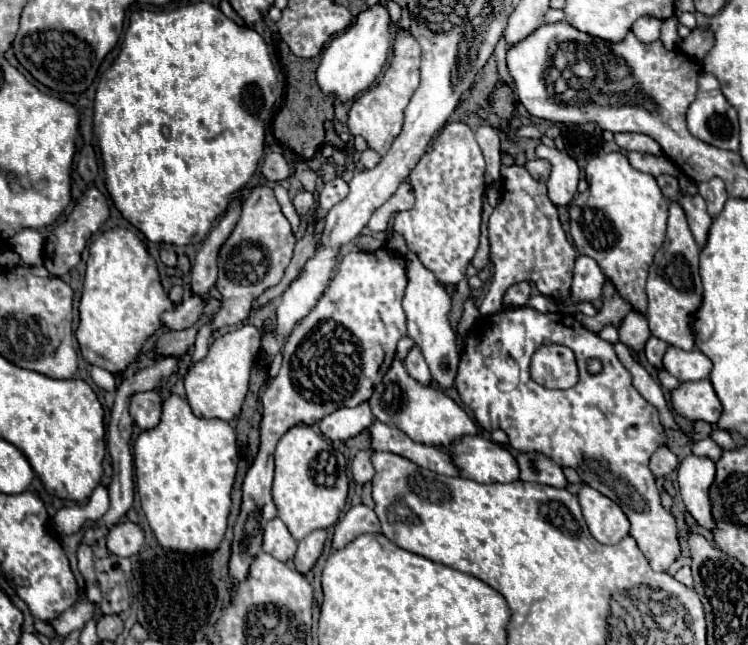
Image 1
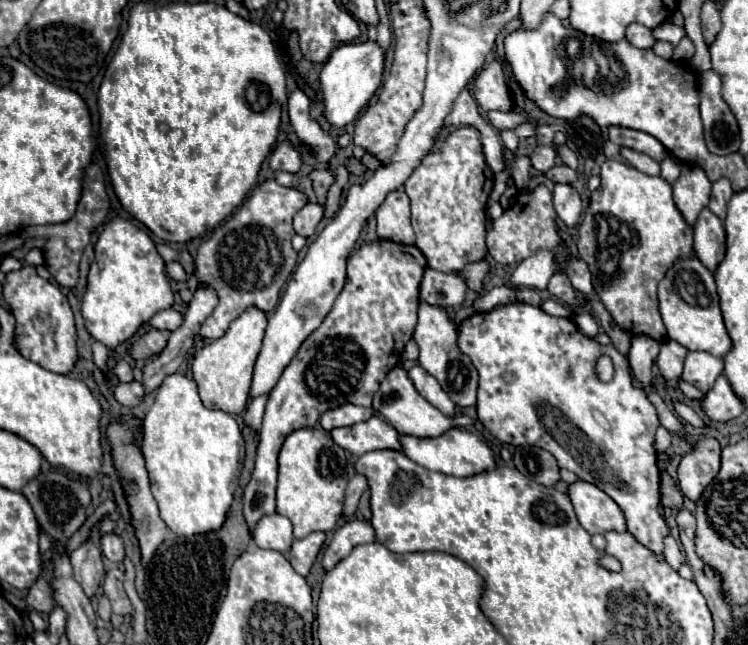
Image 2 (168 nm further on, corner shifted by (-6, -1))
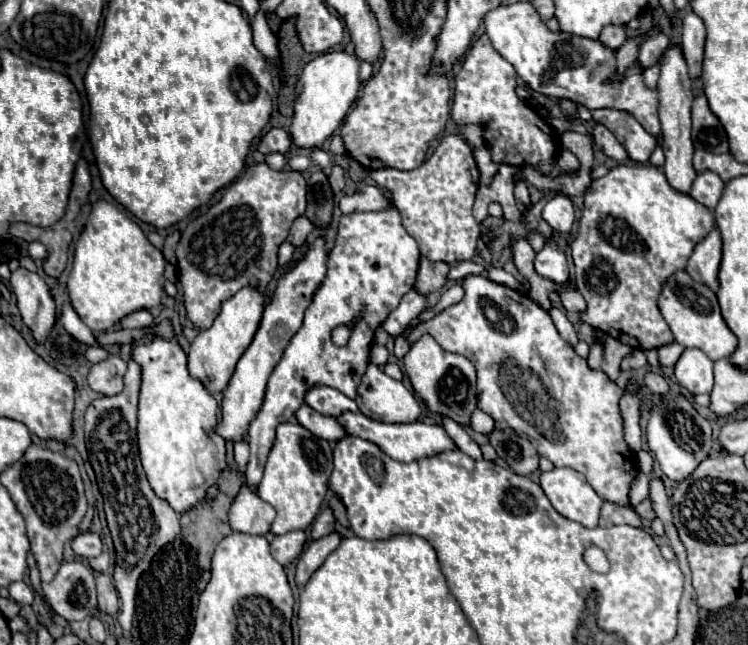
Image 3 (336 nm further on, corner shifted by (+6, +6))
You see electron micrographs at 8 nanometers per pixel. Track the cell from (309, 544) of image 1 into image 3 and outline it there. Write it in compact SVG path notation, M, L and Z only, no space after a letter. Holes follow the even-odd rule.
M298 529L298 531L284 533L284 535L276 535L274 545L270 543L270 551L280 565L288 565L302 553L304 543L306 543L306 535L304 535L304 531Z

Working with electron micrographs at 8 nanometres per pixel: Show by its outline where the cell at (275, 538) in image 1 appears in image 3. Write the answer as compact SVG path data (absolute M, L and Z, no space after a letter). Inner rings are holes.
M242 485L238 497L230 507L230 527L238 533L268 535L276 511L272 505L262 501L246 485Z

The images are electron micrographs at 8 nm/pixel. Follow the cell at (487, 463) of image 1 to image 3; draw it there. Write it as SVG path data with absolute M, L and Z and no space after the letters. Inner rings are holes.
M342 413L338 417L338 421L346 427L346 431L350 435L356 435L356 437L362 437L366 441L376 443L386 455L390 455L396 461L404 461L404 463L418 461L418 459L424 459L424 457L434 457L436 453L444 453L444 451L456 449L456 443L448 437L448 433L444 431L444 427L436 425L436 423L428 425L428 423L416 421L416 423L392 425L392 423L374 421L374 419L366 417L366 415L362 415L362 413Z

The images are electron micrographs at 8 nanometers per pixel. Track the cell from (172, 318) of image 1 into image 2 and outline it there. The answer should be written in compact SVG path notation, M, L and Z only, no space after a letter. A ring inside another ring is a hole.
M168 308L168 310L162 310L158 314L154 314L148 322L152 328L158 328L158 330L176 330L180 324L182 324L182 314L176 312L174 308Z

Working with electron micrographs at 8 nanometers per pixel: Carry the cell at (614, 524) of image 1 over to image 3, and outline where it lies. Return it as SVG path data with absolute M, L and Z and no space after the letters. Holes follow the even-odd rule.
M568 467L552 469L540 475L540 485L560 515L590 529L598 527L602 499L582 473Z

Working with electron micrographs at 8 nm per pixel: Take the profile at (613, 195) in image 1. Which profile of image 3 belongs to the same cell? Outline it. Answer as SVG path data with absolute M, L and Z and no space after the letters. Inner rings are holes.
M616 165L604 177L594 179L584 193L578 235L570 245L576 271L576 289L582 293L588 305L584 321L634 349L656 349L672 343L672 331L660 315L656 299L662 291L662 283L674 271L686 267L694 245L702 241L712 227L712 211L696 203L690 195L674 191L664 173L654 165Z

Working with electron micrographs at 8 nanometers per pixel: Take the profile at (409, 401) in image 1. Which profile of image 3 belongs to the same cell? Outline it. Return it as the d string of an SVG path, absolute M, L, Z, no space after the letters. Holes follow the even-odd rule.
M372 363L358 387L356 403L366 417L382 423L414 423L422 415L420 401L410 389Z

